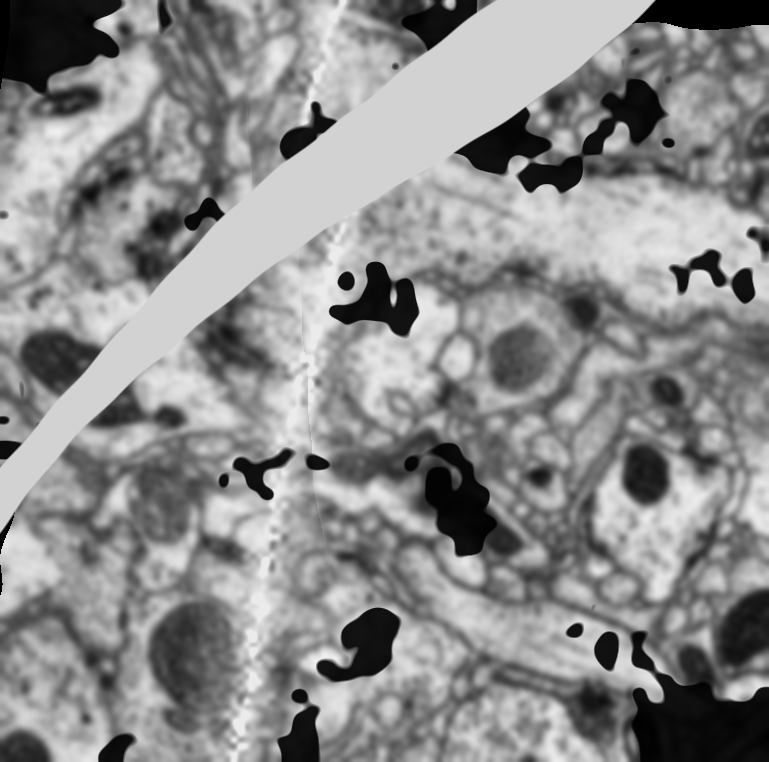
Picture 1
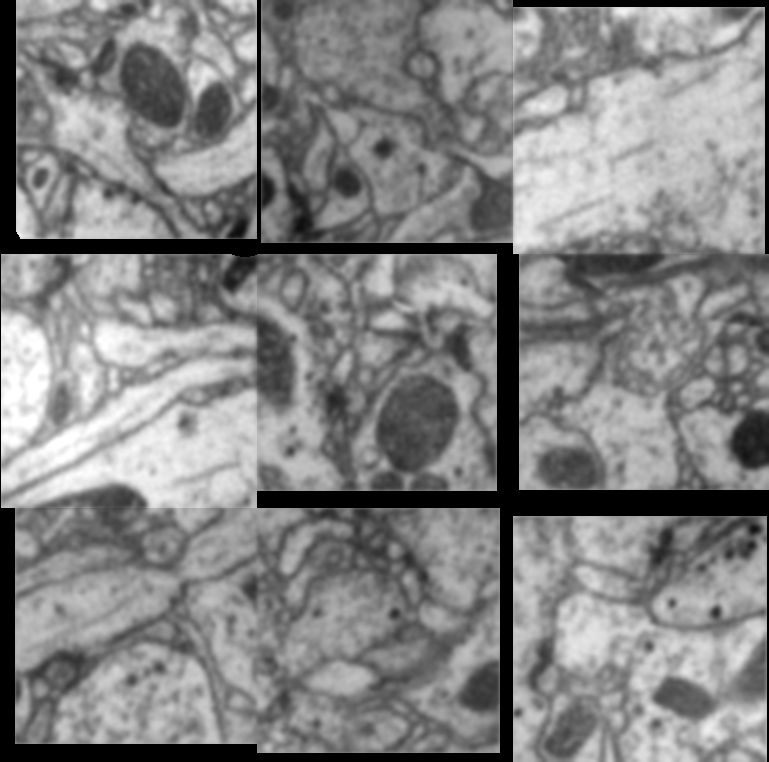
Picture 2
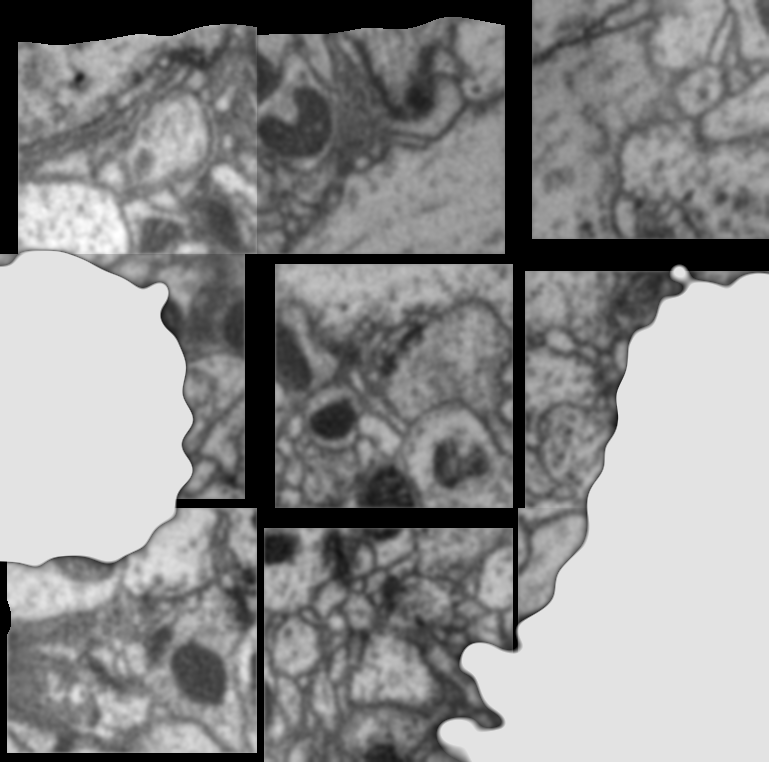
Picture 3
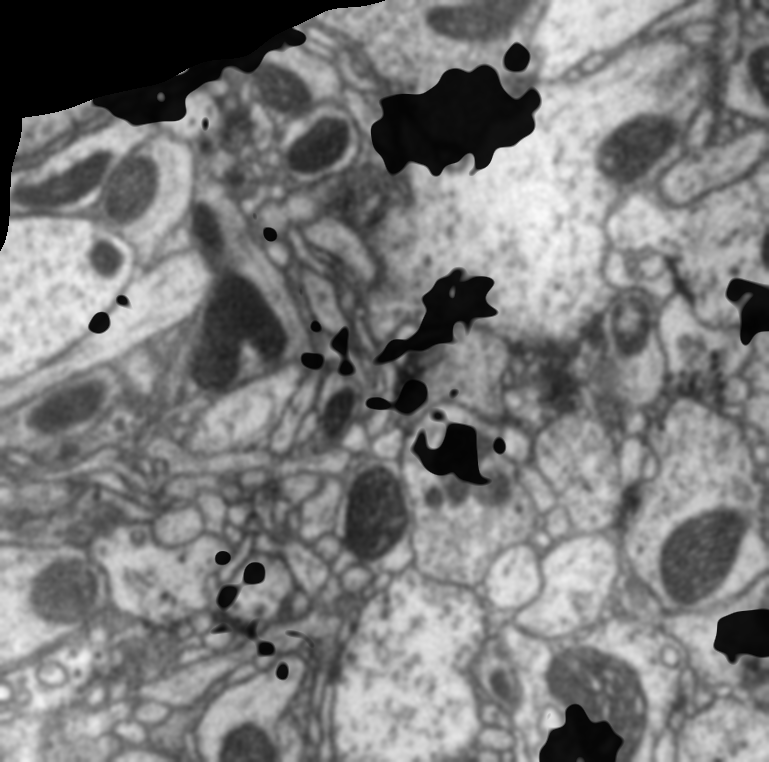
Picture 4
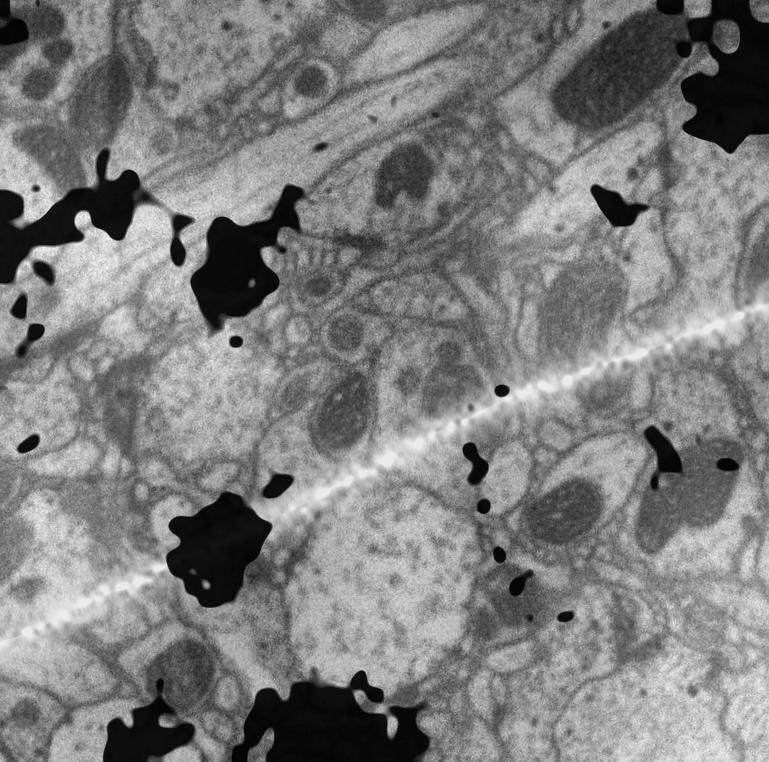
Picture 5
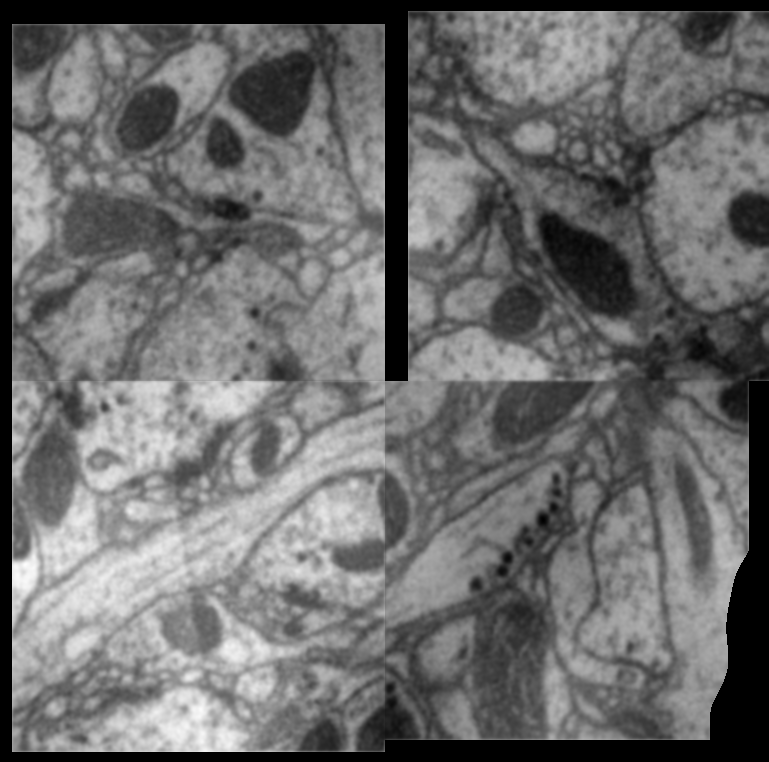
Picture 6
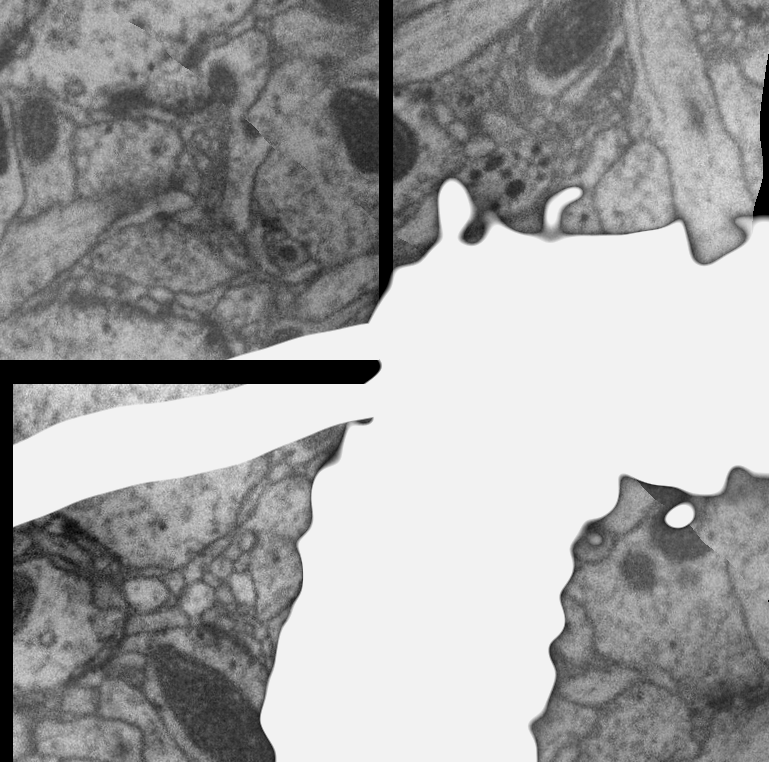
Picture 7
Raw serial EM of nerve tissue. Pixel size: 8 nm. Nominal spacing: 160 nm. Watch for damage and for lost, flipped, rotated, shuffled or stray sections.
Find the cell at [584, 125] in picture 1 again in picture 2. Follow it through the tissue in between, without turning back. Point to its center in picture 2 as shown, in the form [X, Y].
[120, 342]

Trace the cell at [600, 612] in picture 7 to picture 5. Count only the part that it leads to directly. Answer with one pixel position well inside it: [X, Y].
[700, 498]

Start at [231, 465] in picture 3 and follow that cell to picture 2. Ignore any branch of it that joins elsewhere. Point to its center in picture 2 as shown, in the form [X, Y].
[717, 302]

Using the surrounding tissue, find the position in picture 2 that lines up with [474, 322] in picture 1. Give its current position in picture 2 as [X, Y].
[391, 22]

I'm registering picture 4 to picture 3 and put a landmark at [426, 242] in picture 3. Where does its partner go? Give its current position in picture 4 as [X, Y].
[434, 254]

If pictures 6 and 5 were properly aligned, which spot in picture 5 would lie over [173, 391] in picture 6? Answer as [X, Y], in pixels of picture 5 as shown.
[231, 37]

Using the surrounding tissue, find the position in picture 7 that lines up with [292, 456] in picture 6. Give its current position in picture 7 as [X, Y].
[250, 71]

